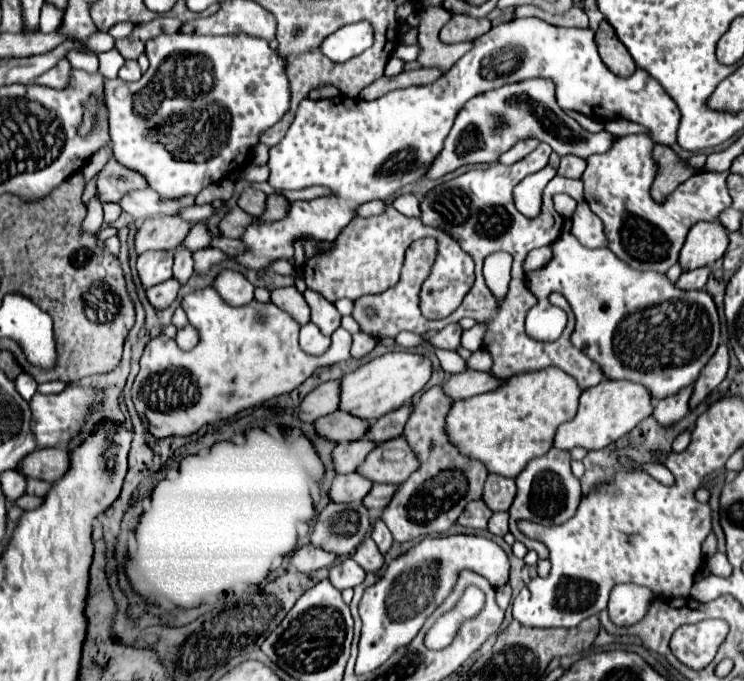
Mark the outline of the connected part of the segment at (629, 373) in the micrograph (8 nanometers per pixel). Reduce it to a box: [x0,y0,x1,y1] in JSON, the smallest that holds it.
[526,232,720,400]

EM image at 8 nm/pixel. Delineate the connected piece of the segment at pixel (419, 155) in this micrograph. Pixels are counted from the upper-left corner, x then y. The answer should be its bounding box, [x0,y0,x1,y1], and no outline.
[234,18,680,270]

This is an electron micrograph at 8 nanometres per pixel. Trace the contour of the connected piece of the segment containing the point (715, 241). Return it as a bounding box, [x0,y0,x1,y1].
[678,222,728,272]

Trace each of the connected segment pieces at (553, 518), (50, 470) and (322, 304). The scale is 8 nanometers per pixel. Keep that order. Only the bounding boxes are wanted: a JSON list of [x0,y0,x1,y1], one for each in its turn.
[[508,448,582,560],[16,448,70,482],[304,290,342,336]]

